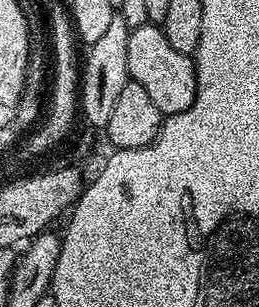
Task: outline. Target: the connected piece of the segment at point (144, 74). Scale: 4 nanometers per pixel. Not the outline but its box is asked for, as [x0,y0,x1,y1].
[127,23,197,117]

